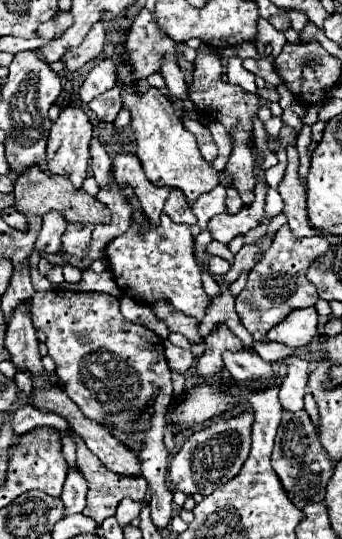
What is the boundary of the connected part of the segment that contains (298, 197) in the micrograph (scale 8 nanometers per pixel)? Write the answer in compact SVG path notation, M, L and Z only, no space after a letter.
M288 166L284 180L278 186L278 192L284 200L284 216L288 218L288 226L296 236L314 236L306 218L306 186L298 174L298 166Z

